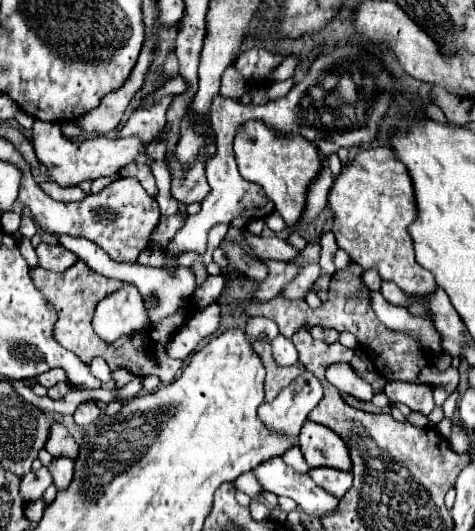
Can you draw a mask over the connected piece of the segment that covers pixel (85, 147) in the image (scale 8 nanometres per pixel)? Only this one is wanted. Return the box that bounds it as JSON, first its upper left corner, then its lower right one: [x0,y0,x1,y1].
[32,121,148,187]

